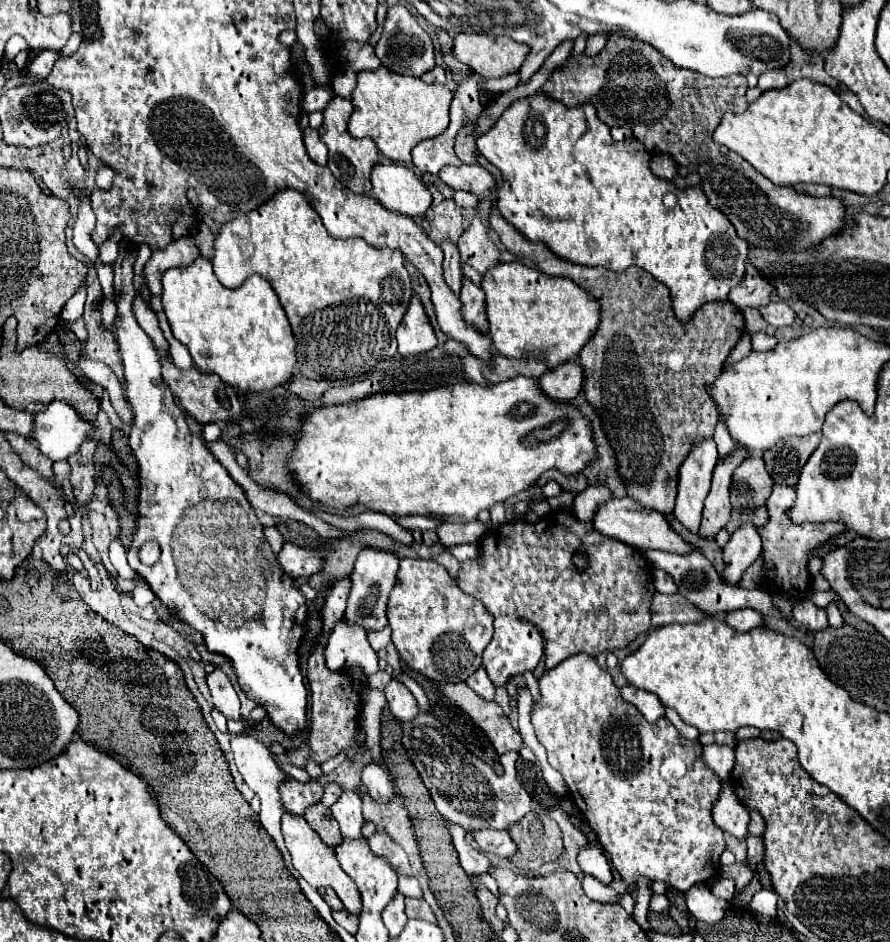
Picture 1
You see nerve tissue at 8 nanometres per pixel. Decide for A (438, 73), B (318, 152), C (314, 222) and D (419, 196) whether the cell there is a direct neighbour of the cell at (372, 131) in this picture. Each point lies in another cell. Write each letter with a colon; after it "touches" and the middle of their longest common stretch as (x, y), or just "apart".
A: touches (431, 83)
B: apart
C: apart
D: touches (394, 162)

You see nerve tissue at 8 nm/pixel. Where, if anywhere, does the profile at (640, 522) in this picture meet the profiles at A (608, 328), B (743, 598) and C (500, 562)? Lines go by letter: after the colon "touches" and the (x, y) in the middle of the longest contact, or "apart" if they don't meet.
A: touches (647, 506)
B: touches (669, 551)
C: touches (615, 537)

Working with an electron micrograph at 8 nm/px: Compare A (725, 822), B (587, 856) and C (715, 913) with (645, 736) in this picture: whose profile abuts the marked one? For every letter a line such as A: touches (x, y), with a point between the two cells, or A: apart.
A: touches (711, 810)
B: touches (604, 850)
C: touches (693, 885)

